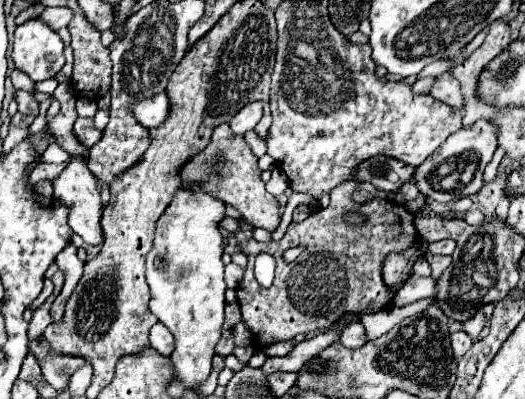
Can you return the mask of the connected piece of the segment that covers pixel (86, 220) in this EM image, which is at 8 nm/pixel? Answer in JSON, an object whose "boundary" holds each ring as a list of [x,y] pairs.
{"boundary":[[[72,158],[72,162],[68,164],[68,168],[54,180],[54,196],[58,200],[62,200],[64,204],[70,206],[70,216],[68,216],[68,224],[70,228],[82,236],[84,244],[88,246],[98,246],[104,242],[104,232],[102,232],[102,200],[100,200],[100,184],[98,180],[92,176],[92,172],[88,172],[88,166],[82,158]]]}

